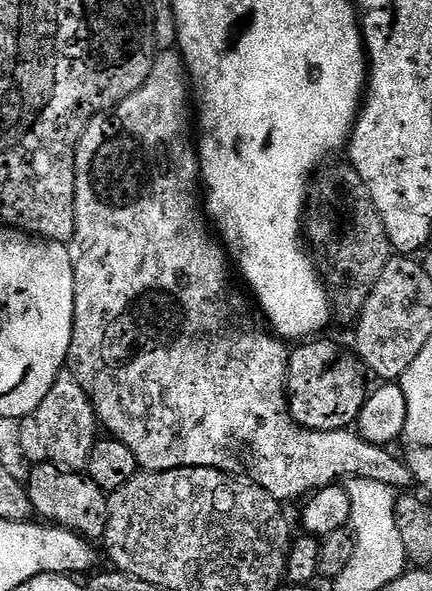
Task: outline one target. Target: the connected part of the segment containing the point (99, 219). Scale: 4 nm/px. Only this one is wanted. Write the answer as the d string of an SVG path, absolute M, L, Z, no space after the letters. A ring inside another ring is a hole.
M162 50L155 55L154 65L144 86L124 98L124 102L117 104L113 112L92 118L92 122L88 122L84 134L78 139L78 145L74 147L74 237L68 241L74 275L74 325L68 371L86 392L86 397L94 407L97 423L101 427L103 424L113 439L132 450L139 469L167 472L177 468L214 468L218 472L225 472L227 476L245 478L257 488L272 494L272 498L279 502L298 499L301 501L322 488L329 488L348 479L372 479L395 490L409 489L406 487L411 487L414 479L406 468L406 461L399 457L397 460L390 453L389 447L365 435L357 436L354 430L341 428L335 432L312 432L309 428L299 427L291 419L289 407L284 406L284 397L287 395L286 367L290 364L290 352L277 335L258 325L259 317L251 301L246 301L240 293L234 292L227 253L212 235L207 217L200 207L200 169L192 136L190 140L190 128L192 132L192 92L188 87L186 64L177 51Z

